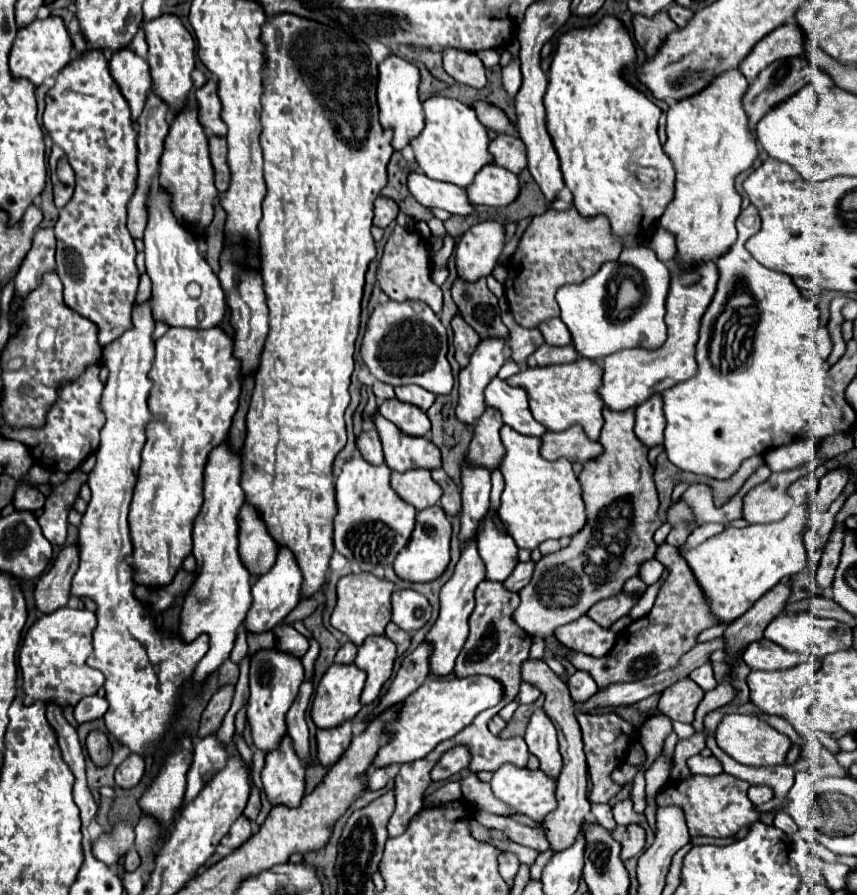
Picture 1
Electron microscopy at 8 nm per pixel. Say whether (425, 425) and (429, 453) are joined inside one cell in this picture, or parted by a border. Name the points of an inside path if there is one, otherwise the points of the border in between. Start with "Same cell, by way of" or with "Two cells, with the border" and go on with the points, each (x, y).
Two cells, with the border (378, 412), (381, 416), (387, 418), (388, 421), (395, 424), (401, 432), (409, 436), (428, 437)

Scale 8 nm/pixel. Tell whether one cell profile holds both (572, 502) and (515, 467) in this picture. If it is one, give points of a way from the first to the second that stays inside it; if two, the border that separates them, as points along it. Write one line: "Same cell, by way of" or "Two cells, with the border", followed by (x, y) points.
Same cell, by way of (558, 479)

